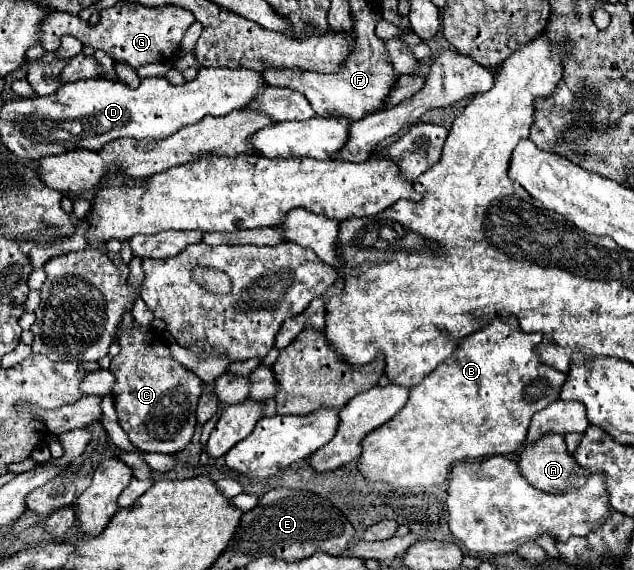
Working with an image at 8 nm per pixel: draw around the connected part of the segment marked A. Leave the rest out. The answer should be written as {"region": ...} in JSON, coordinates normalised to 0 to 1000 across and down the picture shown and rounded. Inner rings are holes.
{"region":[[[879,760],[856,763],[856,770],[847,777],[831,777],[825,795],[819,798],[819,826],[841,854],[860,865],[888,865],[894,858],[916,858],[926,847],[923,840],[929,837],[929,826],[913,819],[913,812],[894,795],[888,763]]]}

